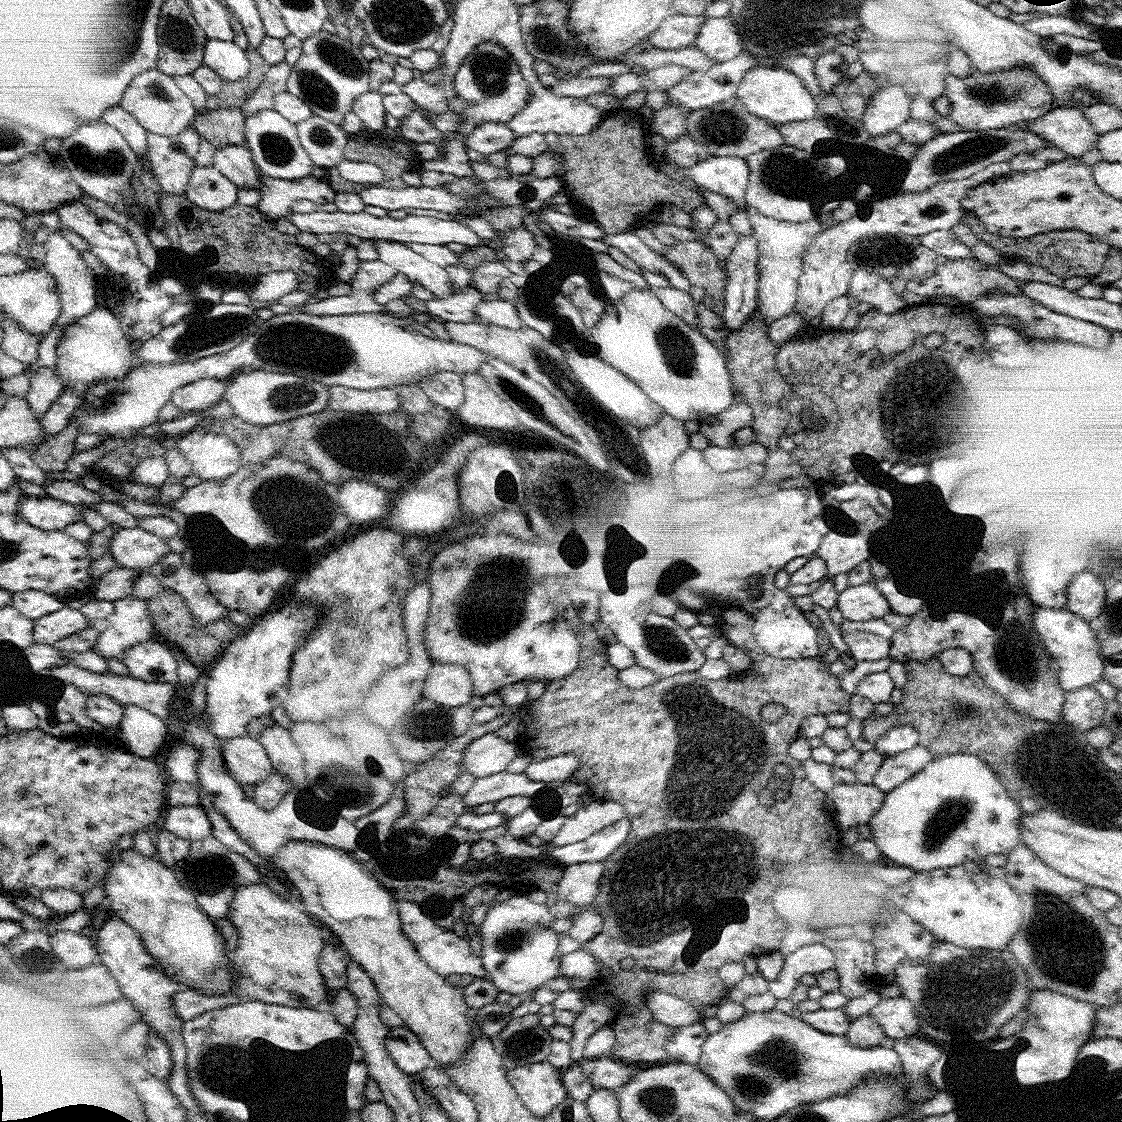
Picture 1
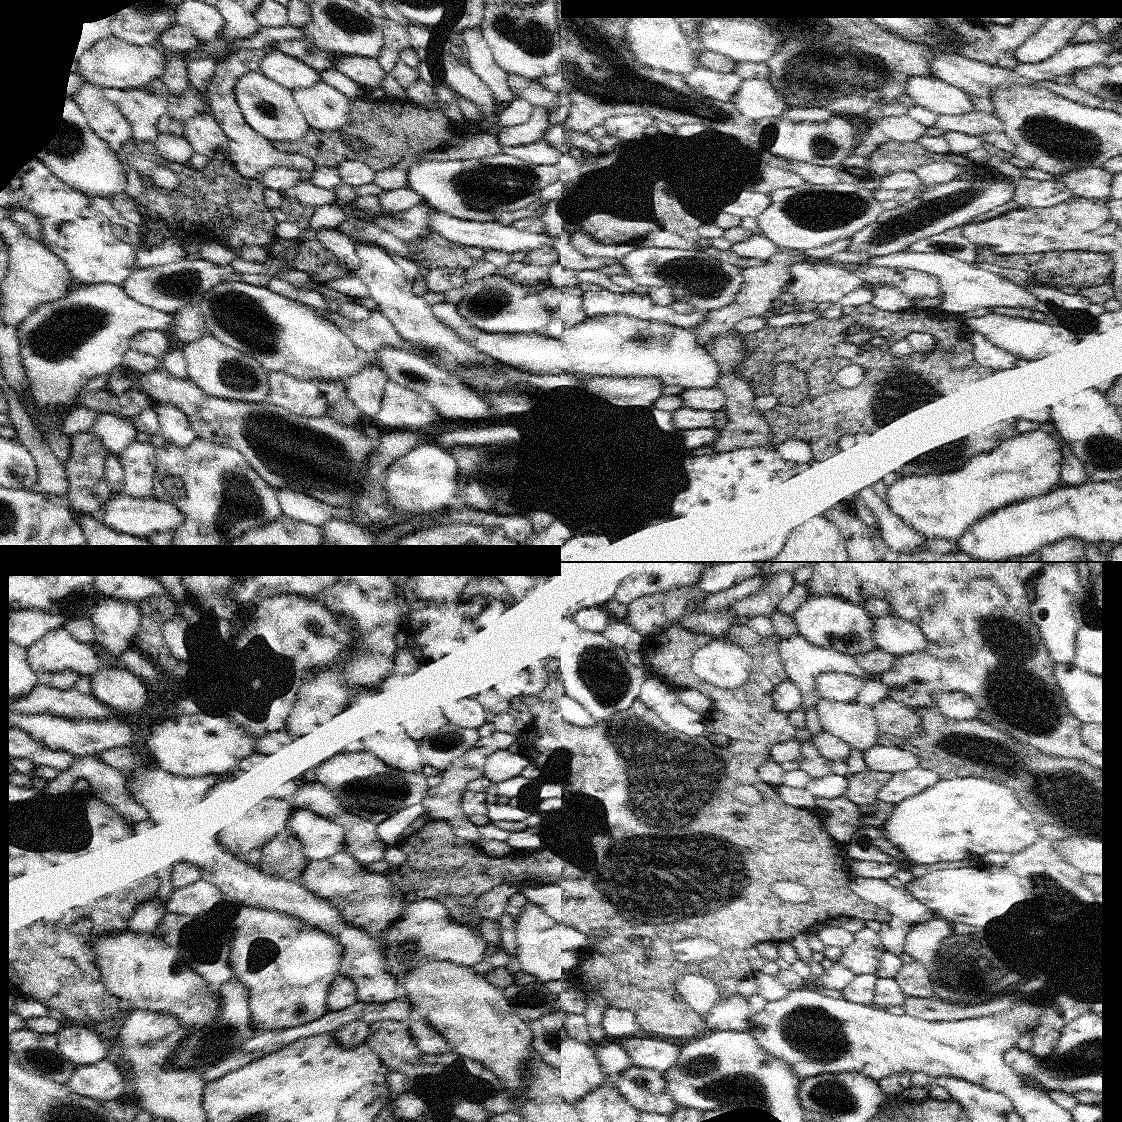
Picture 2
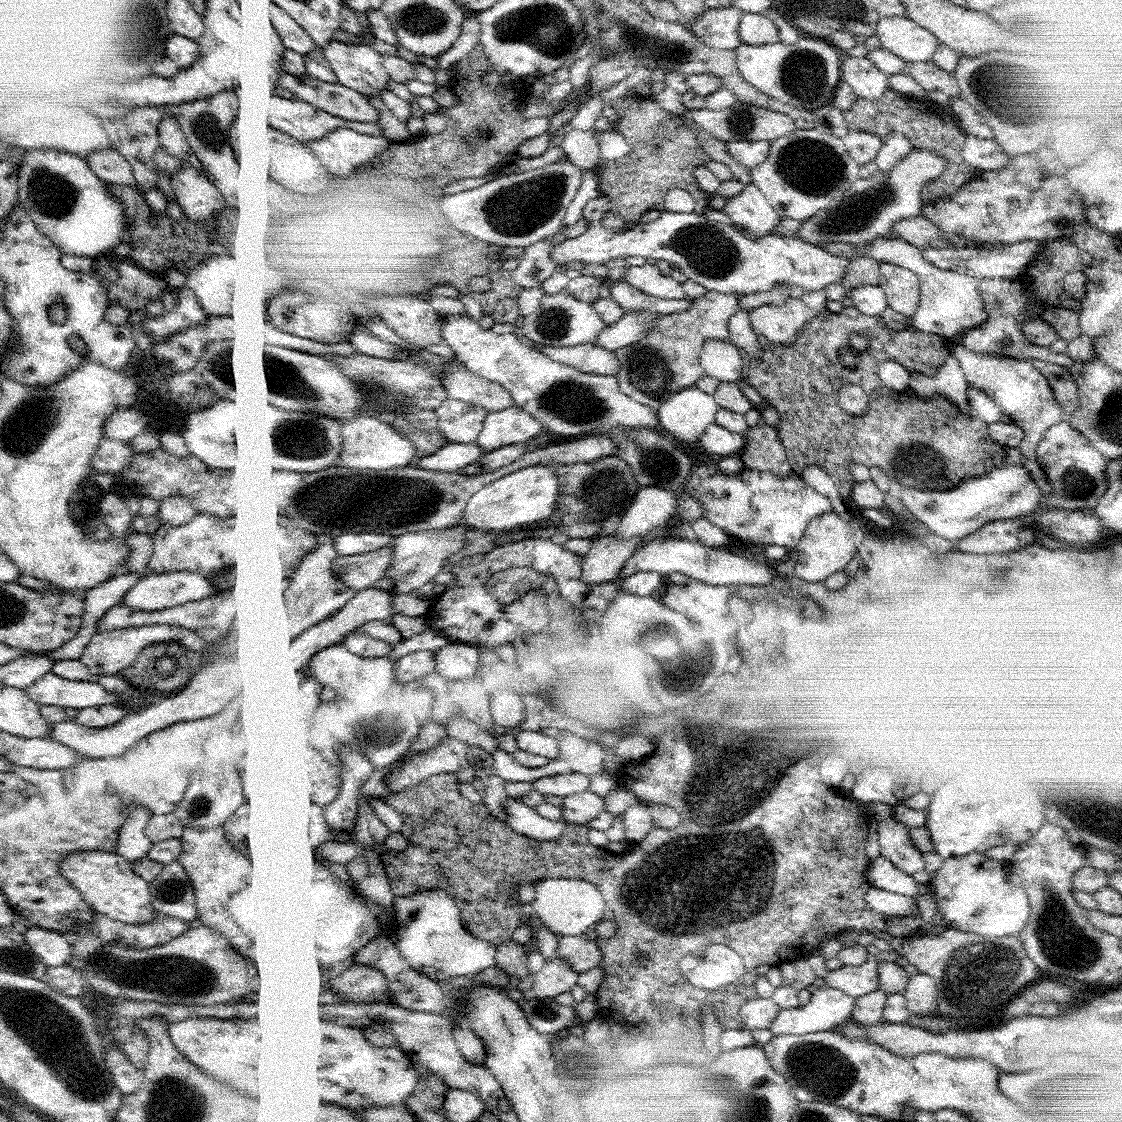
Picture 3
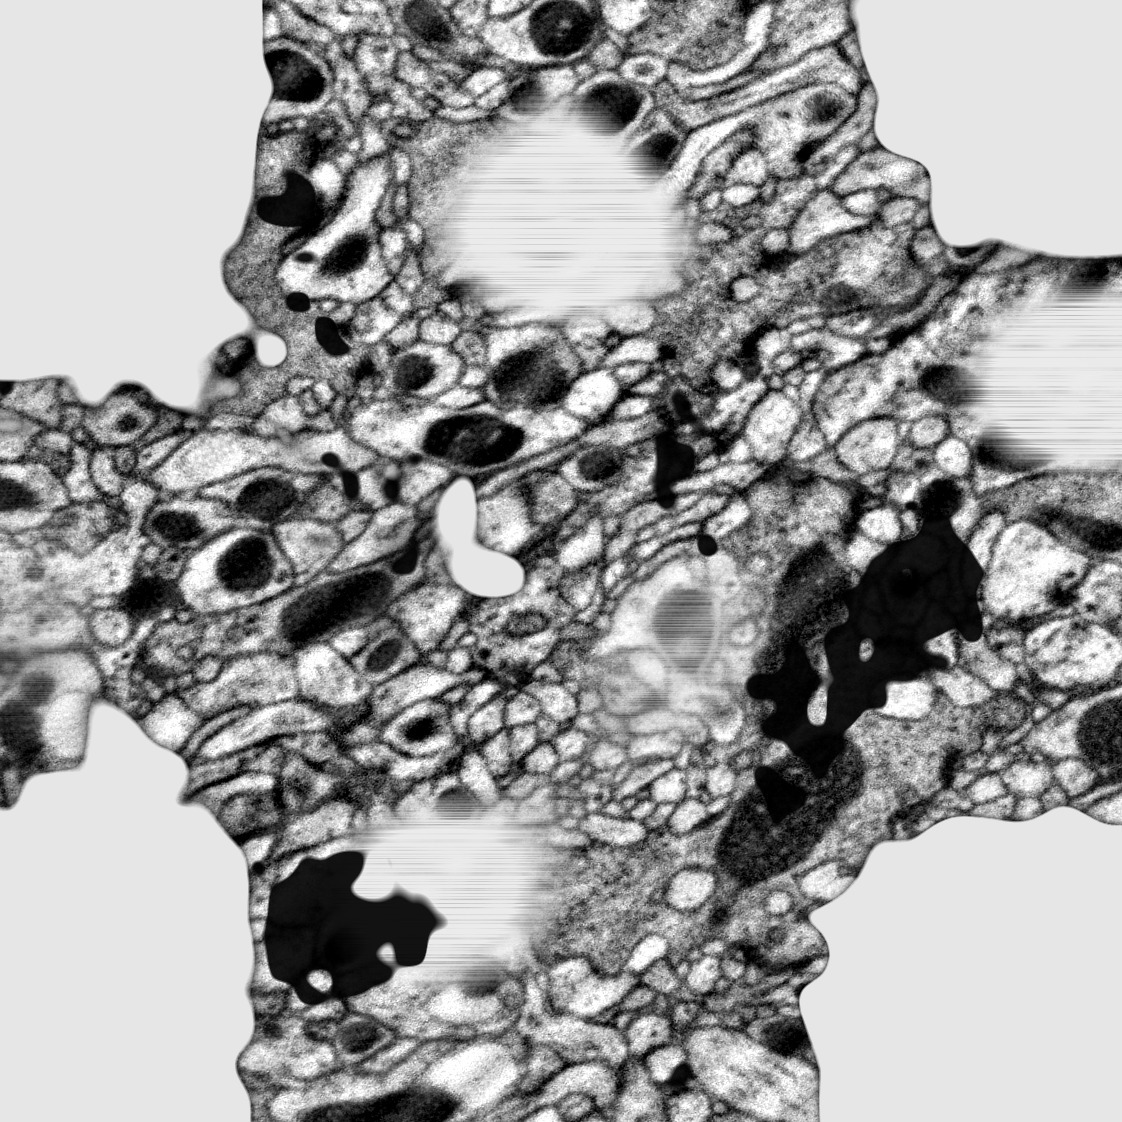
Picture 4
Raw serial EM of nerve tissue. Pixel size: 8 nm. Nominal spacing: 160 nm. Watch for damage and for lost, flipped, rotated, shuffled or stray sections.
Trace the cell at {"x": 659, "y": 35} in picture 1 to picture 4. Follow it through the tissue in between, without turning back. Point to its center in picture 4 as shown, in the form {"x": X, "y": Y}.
{"x": 472, "y": 10}

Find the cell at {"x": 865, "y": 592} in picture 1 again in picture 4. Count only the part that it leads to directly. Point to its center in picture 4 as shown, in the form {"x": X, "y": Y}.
{"x": 873, "y": 443}

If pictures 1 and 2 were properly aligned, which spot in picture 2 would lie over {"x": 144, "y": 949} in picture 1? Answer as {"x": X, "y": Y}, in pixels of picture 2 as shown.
{"x": 158, "y": 1033}

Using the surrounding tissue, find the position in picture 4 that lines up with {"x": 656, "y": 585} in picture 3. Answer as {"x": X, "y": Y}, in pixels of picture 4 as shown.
{"x": 637, "y": 558}

